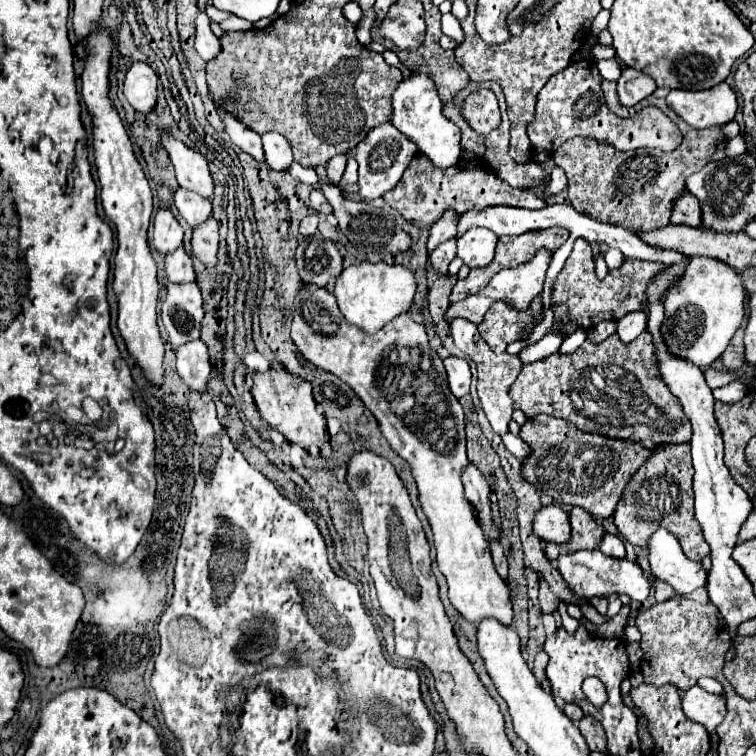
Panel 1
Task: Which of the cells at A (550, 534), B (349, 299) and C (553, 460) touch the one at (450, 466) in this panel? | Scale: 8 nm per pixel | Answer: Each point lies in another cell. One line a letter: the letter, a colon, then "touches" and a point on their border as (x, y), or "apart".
A: apart
B: touches (357, 325)
C: apart

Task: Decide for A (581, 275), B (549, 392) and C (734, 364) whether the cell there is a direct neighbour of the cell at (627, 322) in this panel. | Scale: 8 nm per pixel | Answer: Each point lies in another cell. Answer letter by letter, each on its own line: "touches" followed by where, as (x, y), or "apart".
A: touches (629, 312)
B: touches (632, 340)
C: apart

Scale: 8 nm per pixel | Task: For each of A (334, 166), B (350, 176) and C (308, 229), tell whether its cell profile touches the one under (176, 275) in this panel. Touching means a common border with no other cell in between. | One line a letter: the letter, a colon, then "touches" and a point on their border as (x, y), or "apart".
A: apart
B: apart
C: apart

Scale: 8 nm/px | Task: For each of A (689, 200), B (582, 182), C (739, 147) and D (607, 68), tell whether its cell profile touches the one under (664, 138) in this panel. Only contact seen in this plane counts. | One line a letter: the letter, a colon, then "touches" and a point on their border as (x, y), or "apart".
A: apart
B: touches (626, 150)
C: apart
D: touches (599, 71)

